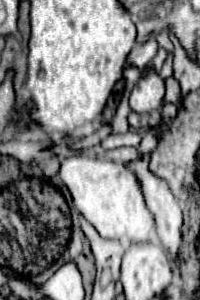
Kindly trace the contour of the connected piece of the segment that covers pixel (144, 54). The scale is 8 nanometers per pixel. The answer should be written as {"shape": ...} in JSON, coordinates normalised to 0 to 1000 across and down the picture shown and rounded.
{"shape":[[[740,130],[730,143],[680,150],[680,157],[660,163],[660,177],[640,183],[640,203],[650,203],[660,217],[680,217],[690,230],[720,230],[720,223],[770,197],[780,170],[790,170],[790,137],[780,137],[780,130]]]}

